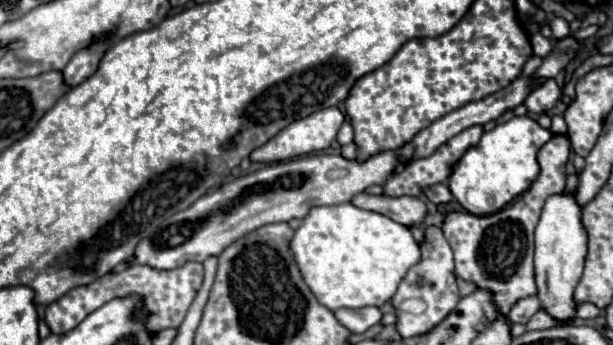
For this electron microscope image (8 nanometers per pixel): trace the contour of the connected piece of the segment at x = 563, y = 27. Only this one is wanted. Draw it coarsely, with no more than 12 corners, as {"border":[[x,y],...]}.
{"border":[[563,18],[549,20],[555,38],[569,34],[569,24]]}

